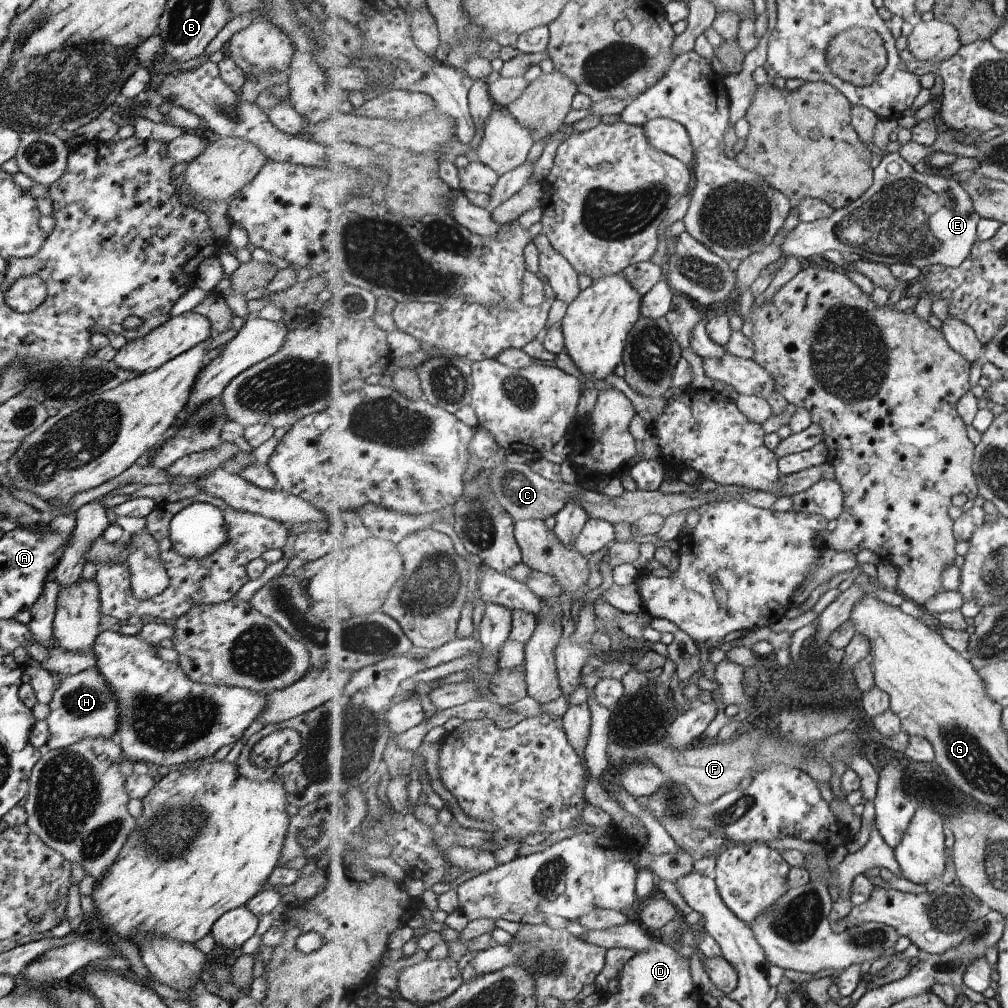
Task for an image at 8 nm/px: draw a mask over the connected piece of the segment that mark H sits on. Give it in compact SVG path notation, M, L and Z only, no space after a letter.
M95 667L61 677L46 705L49 712L44 721L48 728L48 739L42 753L69 746L81 739L115 739L119 724L118 704L106 680Z

